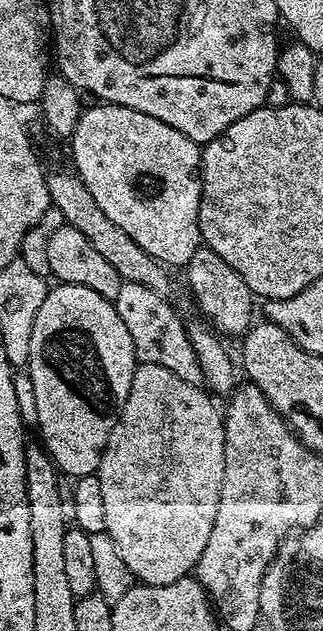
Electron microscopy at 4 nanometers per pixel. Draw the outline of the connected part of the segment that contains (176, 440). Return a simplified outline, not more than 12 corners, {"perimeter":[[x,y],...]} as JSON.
{"perimeter":[[138,364],[95,476],[143,585],[190,576],[223,487],[201,385]]}

